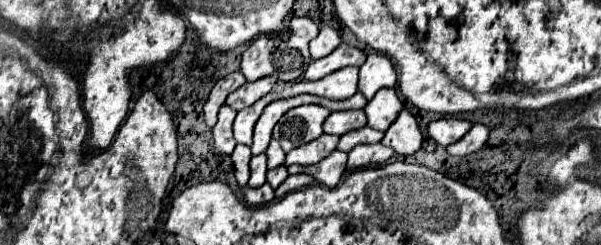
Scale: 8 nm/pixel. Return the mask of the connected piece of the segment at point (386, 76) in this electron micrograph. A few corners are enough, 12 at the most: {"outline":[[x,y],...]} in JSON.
{"outline":[[370,54],[360,68],[358,90],[370,100],[396,84],[388,56]]}

